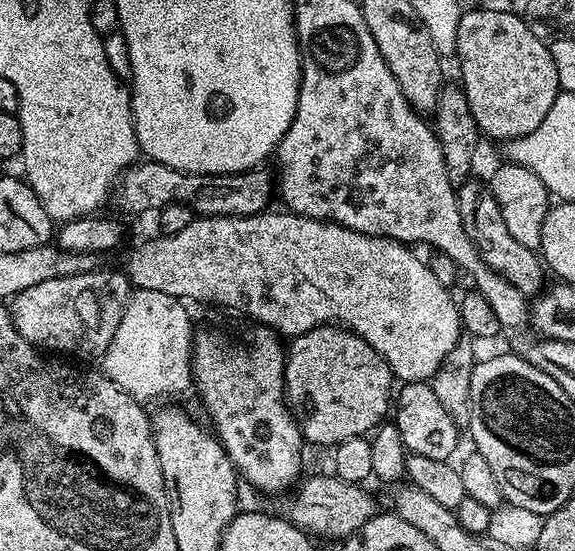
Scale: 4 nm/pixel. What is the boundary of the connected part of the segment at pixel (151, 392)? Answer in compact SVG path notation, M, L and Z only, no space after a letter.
M136 289L129 297L108 349L101 352L102 374L141 403L188 391L193 380L190 357L193 355L194 328L185 307L170 294Z

